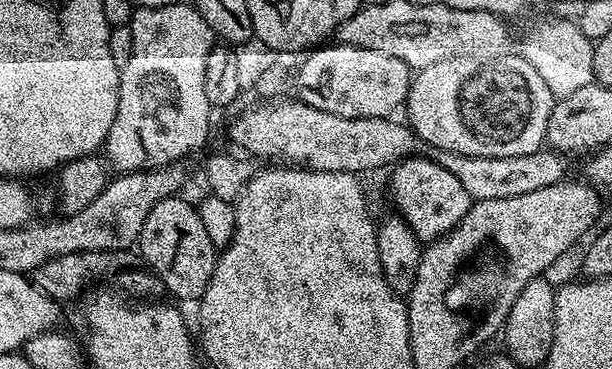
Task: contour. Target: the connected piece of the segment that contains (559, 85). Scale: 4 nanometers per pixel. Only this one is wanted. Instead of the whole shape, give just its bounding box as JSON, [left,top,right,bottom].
[521,20,594,98]

